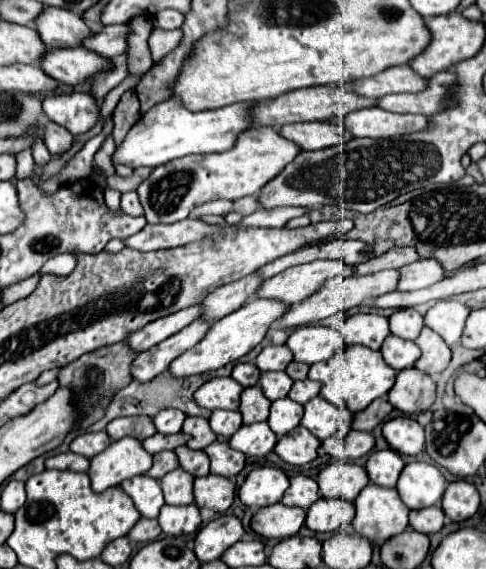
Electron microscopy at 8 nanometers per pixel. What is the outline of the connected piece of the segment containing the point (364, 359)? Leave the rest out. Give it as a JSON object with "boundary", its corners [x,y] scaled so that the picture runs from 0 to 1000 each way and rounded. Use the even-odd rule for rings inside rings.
{"boundary":[[[710,608],[681,633],[652,636],[636,650],[636,668],[660,671],[660,696],[669,703],[689,703],[693,696],[702,696],[722,724],[743,724],[772,699],[796,692],[813,675],[813,661],[817,654],[792,640],[784,619],[755,608]]]}

